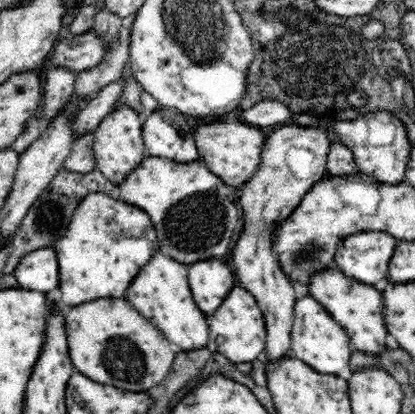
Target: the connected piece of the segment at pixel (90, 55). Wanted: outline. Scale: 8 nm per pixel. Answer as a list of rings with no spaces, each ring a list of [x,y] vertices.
[[[90,29],[84,34],[66,35],[55,44],[50,66],[68,67],[76,74],[90,70],[100,64],[104,58],[104,41],[98,37],[96,29]]]

